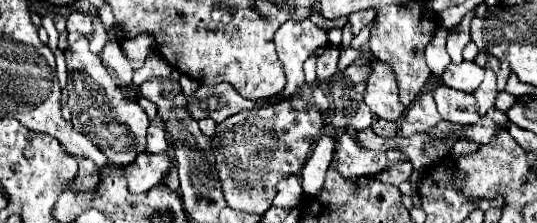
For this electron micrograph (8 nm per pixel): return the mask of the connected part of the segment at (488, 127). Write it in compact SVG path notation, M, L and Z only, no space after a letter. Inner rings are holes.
M488 110L486 116L480 116L480 120L476 124L470 124L470 126L464 126L462 128L462 136L460 138L466 138L466 140L474 140L478 144L488 144L490 138L494 136L494 130L496 126L506 126L508 124L508 118L504 112L500 110Z

